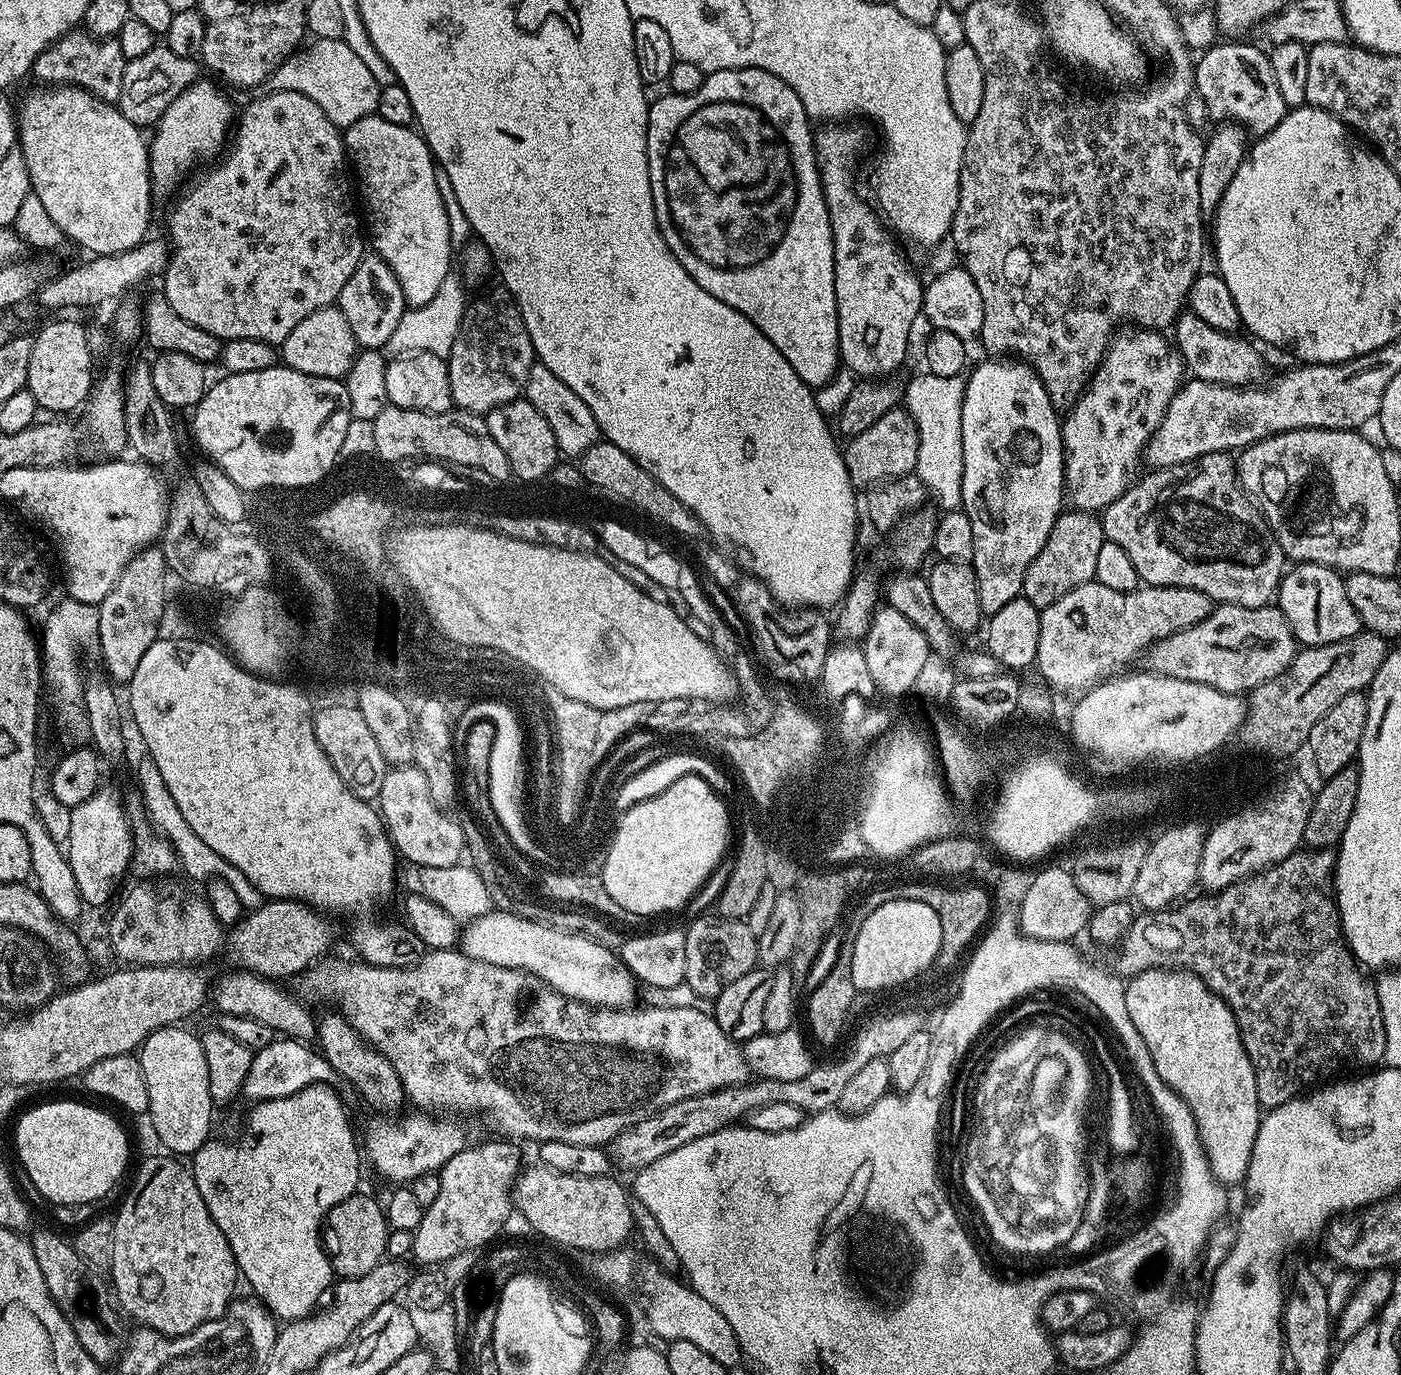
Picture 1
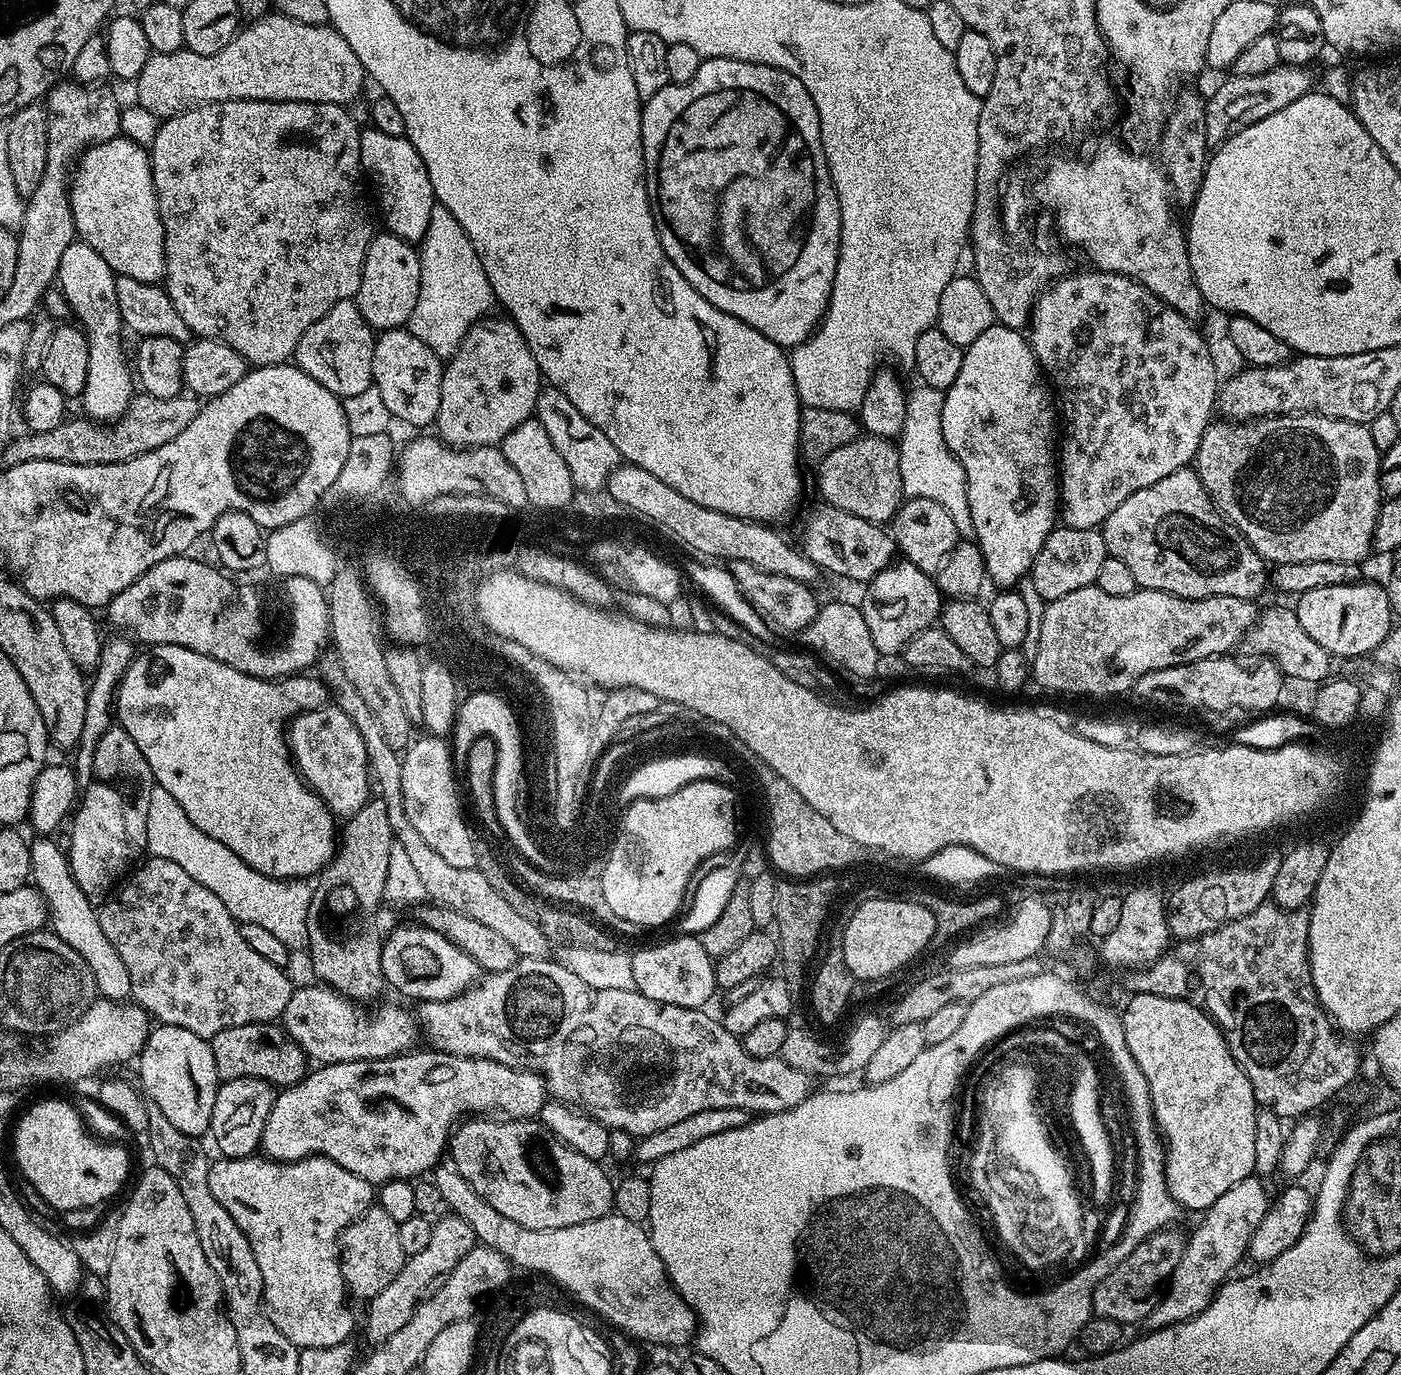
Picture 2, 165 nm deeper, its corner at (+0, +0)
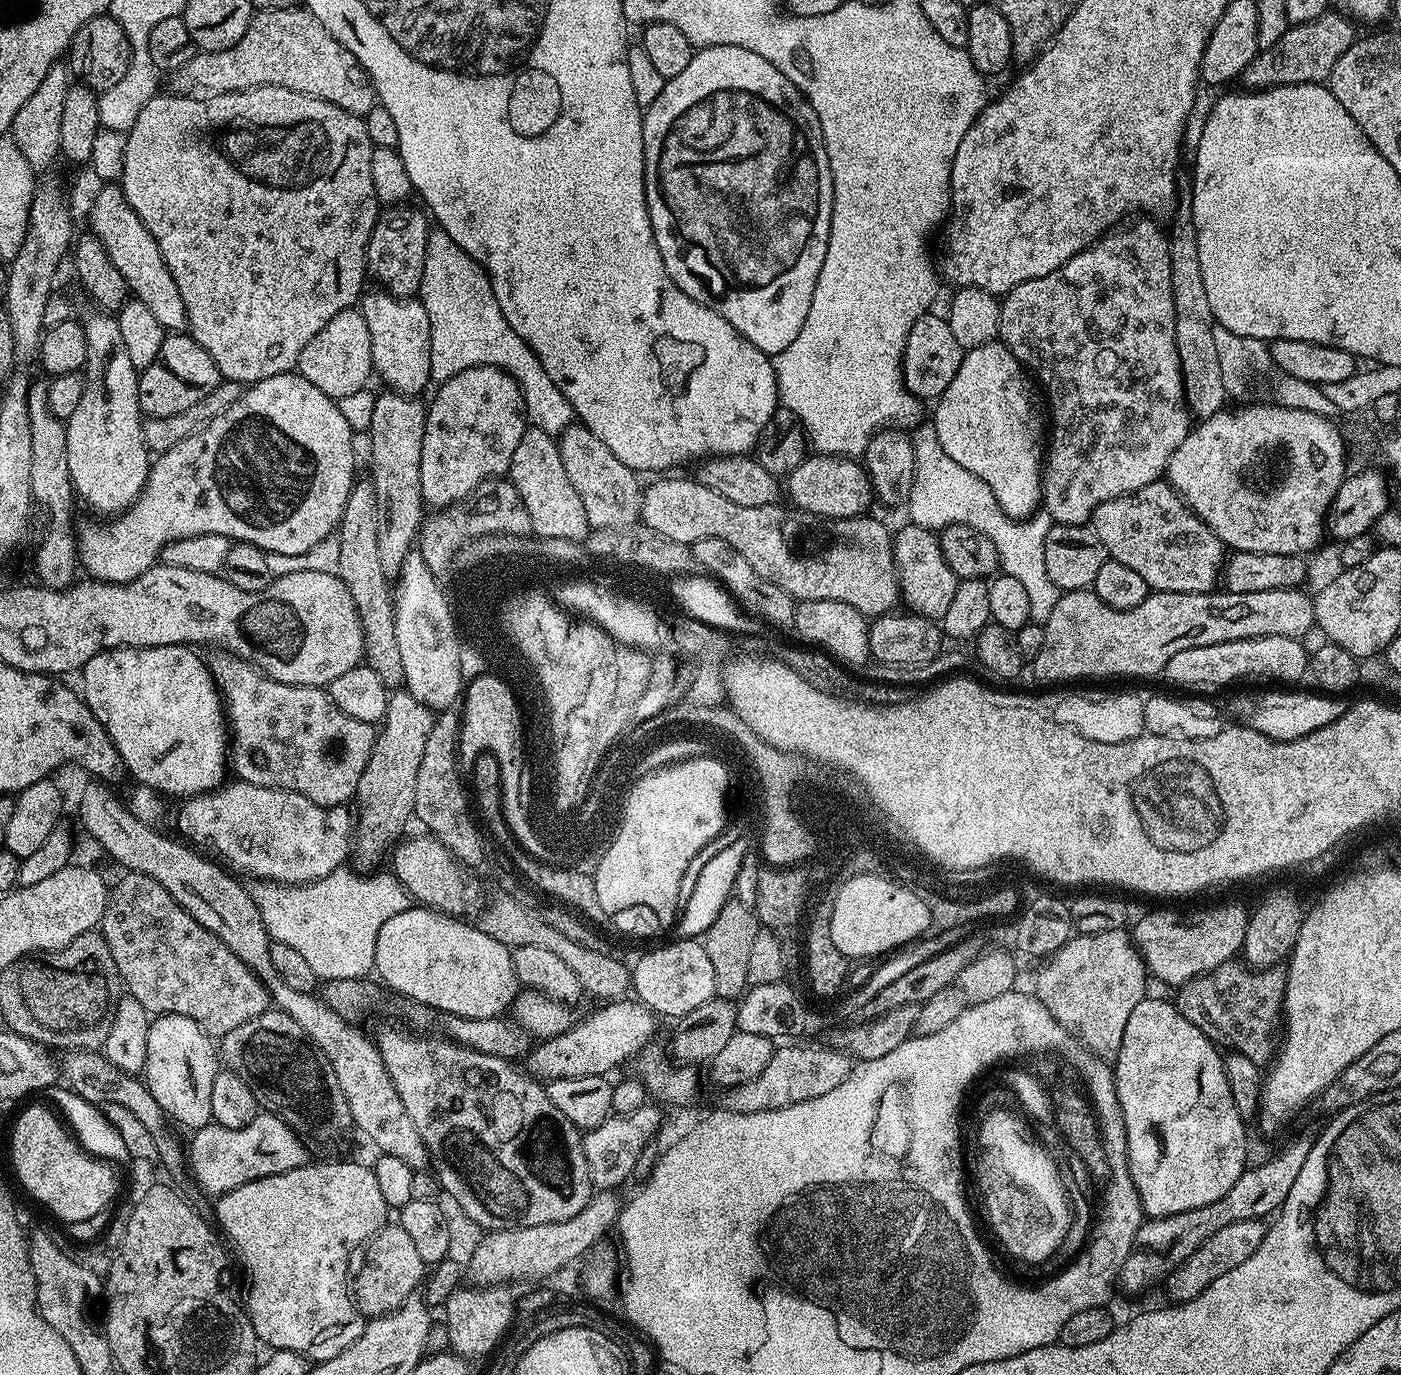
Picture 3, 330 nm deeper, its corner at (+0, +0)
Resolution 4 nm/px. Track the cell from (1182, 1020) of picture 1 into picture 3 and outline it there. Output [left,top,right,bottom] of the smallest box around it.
[1114,998,1249,1217]

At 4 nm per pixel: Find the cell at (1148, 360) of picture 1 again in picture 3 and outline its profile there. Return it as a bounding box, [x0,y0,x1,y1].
[999,218,1190,525]

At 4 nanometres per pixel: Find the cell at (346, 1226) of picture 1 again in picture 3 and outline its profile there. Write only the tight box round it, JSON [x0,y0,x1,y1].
[350,1222,426,1318]

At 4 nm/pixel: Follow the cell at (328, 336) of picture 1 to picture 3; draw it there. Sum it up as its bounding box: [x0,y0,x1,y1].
[298,307,374,401]

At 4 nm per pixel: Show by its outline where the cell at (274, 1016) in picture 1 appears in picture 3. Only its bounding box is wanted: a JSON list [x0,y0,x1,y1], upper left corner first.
[98,871,270,1038]

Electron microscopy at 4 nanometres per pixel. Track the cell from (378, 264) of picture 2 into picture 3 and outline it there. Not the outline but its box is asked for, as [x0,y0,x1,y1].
[366,206,430,298]

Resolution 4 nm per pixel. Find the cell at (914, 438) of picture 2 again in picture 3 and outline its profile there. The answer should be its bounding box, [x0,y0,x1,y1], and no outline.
[906,423,1062,624]

